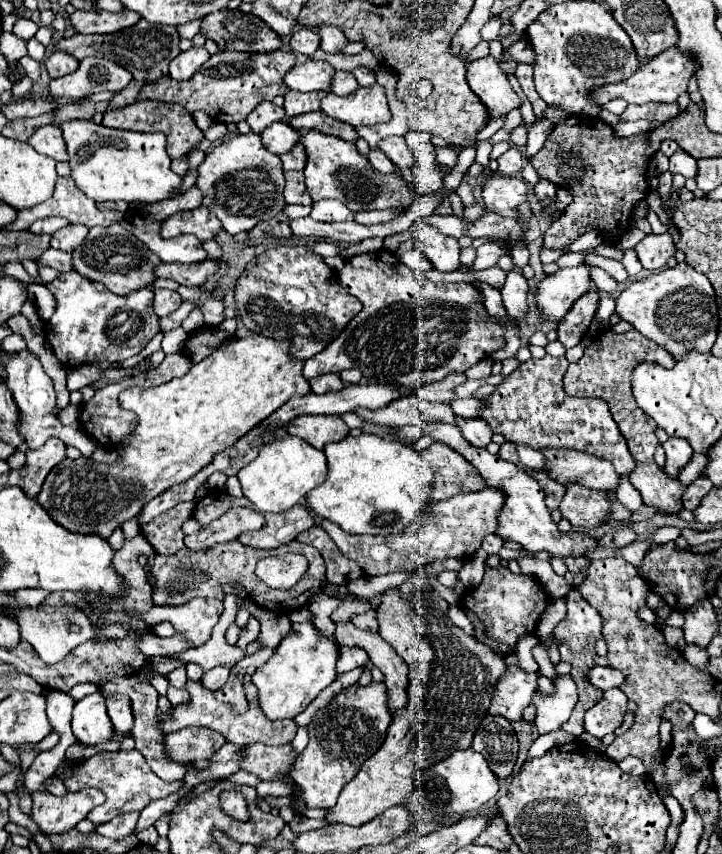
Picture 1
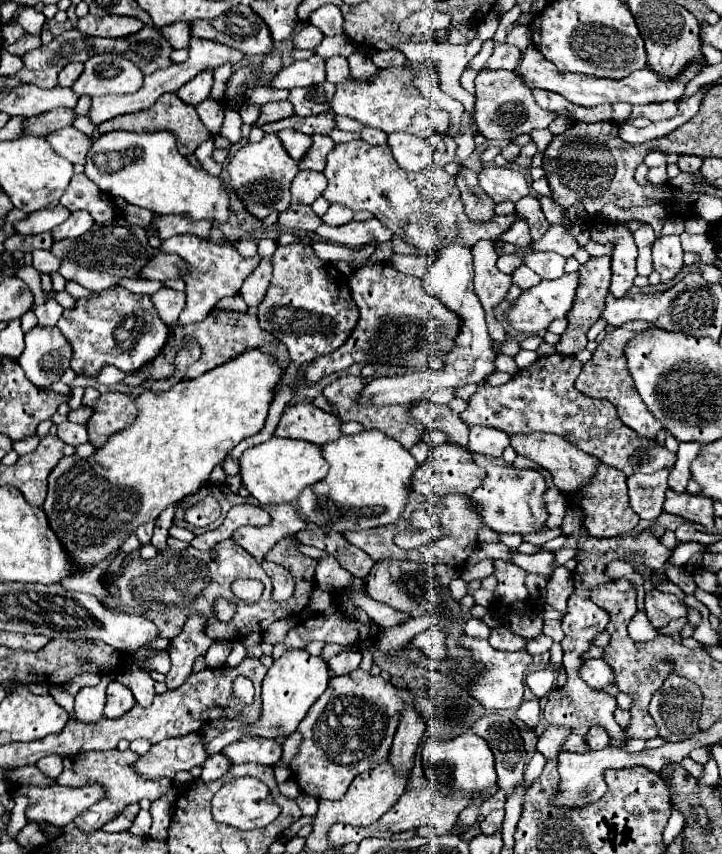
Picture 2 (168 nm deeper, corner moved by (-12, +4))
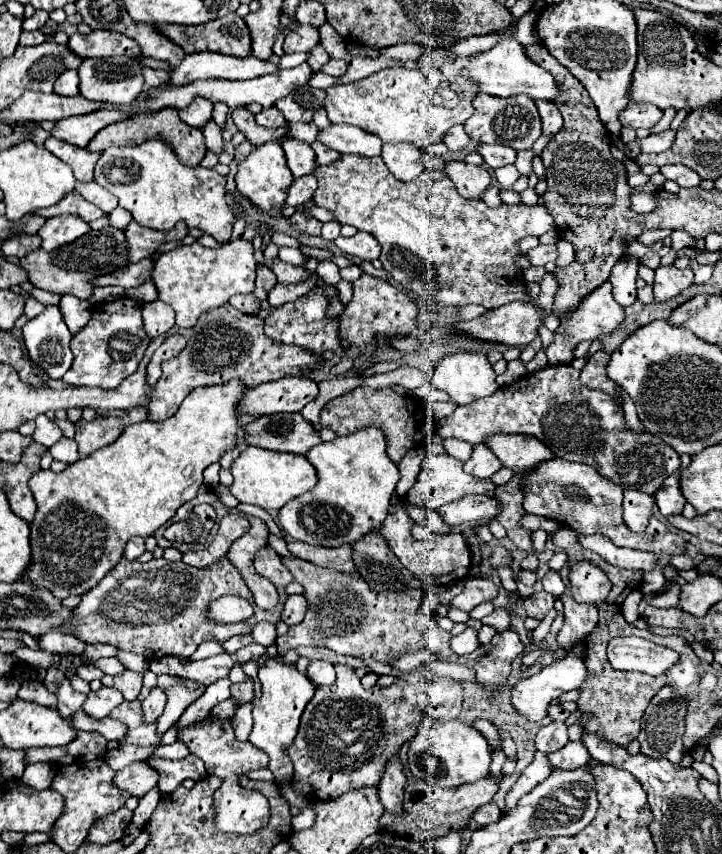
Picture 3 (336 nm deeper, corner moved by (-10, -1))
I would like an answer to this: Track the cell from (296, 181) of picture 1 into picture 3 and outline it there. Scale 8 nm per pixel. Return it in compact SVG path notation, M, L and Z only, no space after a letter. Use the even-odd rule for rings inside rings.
M313 174L295 178L291 188L289 188L289 196L287 196L287 204L289 206L299 206L305 204L313 198L313 192L317 190L317 178Z

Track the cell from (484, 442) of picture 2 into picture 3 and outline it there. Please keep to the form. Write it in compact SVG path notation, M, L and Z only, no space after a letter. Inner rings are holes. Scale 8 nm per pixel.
M487 444L473 446L471 458L465 462L465 472L477 478L491 478L499 468L503 468L503 464Z

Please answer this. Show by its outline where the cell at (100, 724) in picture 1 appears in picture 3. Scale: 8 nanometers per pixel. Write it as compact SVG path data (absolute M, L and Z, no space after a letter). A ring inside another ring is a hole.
M61 680L59 690L57 690L57 710L63 718L71 718L75 712L81 710L83 702L85 702L85 694L79 694L71 688L69 680Z

